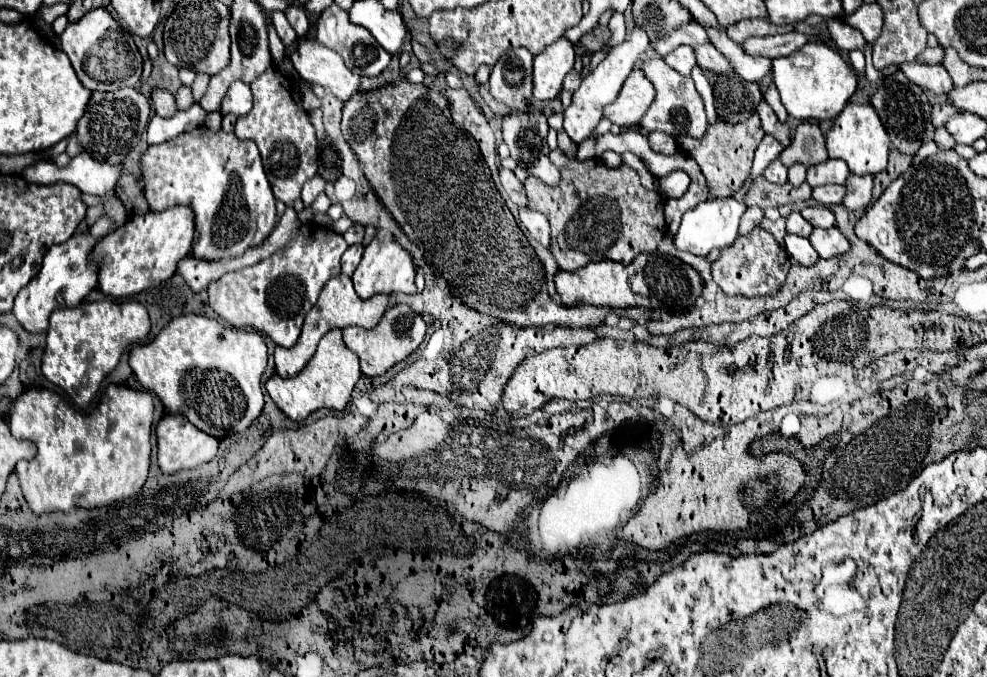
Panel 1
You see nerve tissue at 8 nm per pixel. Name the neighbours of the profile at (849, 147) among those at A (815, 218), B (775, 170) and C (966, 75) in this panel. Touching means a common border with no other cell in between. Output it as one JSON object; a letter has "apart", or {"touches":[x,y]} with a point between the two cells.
{"A":"apart","B":"apart","C":"apart"}

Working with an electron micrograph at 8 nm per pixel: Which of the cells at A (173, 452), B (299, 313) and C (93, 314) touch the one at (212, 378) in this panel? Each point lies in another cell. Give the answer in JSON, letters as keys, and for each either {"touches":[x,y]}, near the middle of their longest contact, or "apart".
{"A":{"touches":[193,425]},"B":{"touches":[239,327]},"C":{"touches":[139,342]}}

